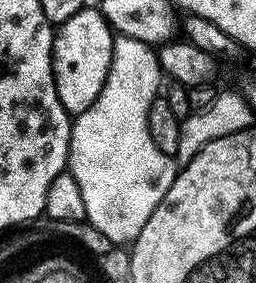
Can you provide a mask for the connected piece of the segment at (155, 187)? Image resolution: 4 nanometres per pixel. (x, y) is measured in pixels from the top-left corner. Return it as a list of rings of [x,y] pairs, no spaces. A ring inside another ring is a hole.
[[[115,36],[114,50],[112,51],[112,63],[110,70],[106,76],[104,87],[100,91],[100,95],[92,103],[92,107],[88,107],[84,112],[77,114],[73,118],[72,128],[70,130],[70,156],[68,158],[68,172],[76,179],[76,183],[80,183],[80,195],[84,195],[84,207],[86,208],[86,221],[96,226],[104,235],[108,235],[111,243],[130,243],[137,237],[138,232],[144,227],[144,223],[148,223],[148,219],[152,215],[152,211],[156,211],[156,207],[160,203],[160,199],[164,199],[164,195],[168,191],[168,187],[172,187],[176,176],[175,158],[164,155],[164,151],[160,151],[160,147],[156,147],[156,143],[152,143],[152,135],[148,135],[148,111],[150,105],[154,102],[154,98],[159,96],[160,87],[163,84],[164,74],[162,66],[158,64],[157,52],[151,46],[145,45],[140,39],[135,37]]]

